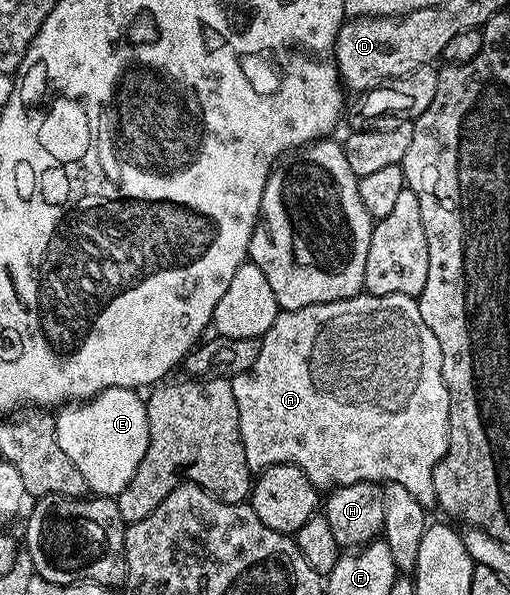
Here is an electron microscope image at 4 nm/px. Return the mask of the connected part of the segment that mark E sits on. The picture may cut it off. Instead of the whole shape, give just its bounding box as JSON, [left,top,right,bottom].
[55,388,150,498]

